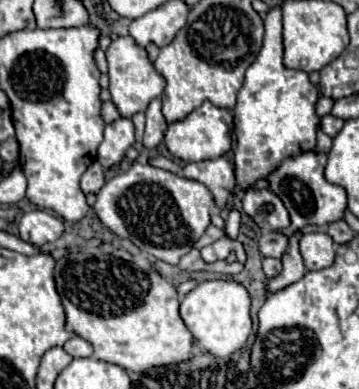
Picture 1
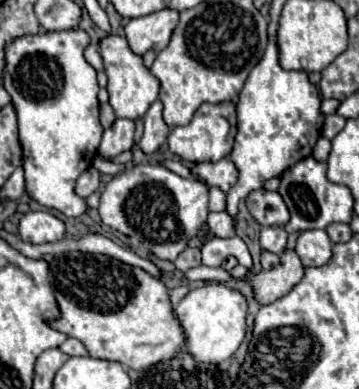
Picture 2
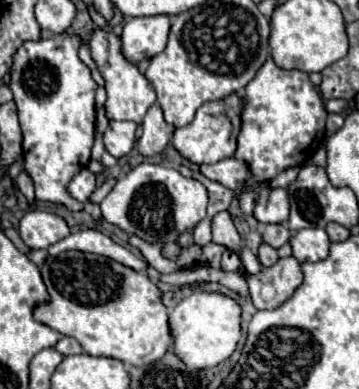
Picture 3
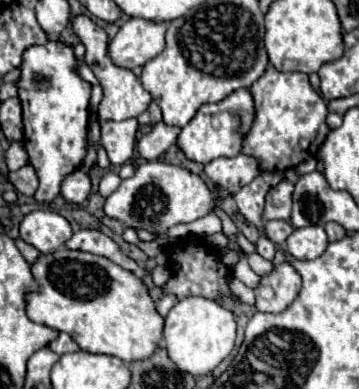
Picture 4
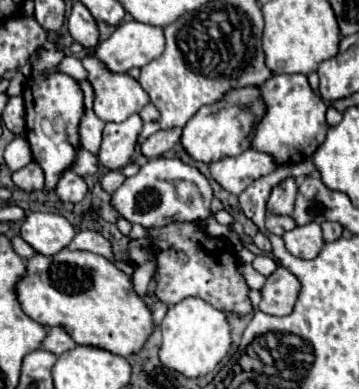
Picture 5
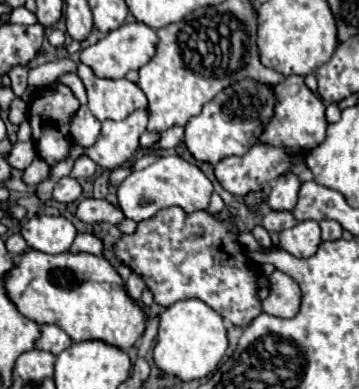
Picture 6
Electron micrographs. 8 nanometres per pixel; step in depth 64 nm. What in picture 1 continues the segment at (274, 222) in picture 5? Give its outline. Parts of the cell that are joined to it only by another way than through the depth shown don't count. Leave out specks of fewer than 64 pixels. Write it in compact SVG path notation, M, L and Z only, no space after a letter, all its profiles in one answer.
M264 232L258 240L258 248L262 256L270 256L270 258L282 258L286 246L288 246L288 236L280 232Z

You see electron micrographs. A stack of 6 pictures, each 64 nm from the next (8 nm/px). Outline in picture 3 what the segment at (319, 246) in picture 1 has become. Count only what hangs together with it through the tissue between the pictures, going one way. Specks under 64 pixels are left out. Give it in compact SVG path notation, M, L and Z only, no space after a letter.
M306 228L306 230L298 230L290 238L290 246L292 246L292 256L298 262L316 262L328 256L330 240L324 228Z

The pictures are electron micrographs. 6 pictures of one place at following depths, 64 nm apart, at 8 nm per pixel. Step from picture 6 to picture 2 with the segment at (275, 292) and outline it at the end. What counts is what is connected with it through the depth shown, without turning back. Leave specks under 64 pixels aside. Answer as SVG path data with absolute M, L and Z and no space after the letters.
M290 250L280 256L280 266L276 266L276 268L260 270L258 274L254 274L250 278L242 266L236 266L232 270L232 276L252 282L252 292L254 292L256 302L260 306L266 306L266 304L272 304L274 300L286 296L302 280L304 266L302 266L300 258L296 256L296 252Z

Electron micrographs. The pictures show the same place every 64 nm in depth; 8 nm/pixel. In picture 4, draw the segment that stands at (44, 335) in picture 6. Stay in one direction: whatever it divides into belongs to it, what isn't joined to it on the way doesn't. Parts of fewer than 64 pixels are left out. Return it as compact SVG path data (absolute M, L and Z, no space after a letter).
M58 332L58 336L48 344L48 348L56 354L66 354L66 352L76 352L80 350L78 344L66 334L66 332Z

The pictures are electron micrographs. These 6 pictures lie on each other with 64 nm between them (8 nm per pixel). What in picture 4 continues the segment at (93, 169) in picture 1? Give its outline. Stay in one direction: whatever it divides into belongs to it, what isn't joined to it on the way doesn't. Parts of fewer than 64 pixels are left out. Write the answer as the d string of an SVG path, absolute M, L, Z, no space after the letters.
M74 170L72 174L68 174L64 180L62 180L62 188L60 188L60 194L66 202L74 202L74 204L82 204L88 196L90 196L90 178L86 172L82 170Z

